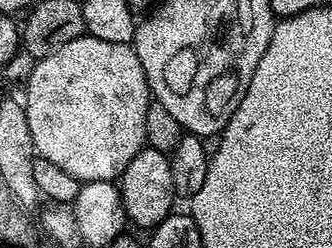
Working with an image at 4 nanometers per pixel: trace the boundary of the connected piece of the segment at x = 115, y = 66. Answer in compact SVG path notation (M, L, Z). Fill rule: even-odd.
M87 35L74 39L70 43L66 43L66 47L58 47L58 51L54 51L54 55L46 55L37 60L34 71L28 80L26 92L28 94L22 97L22 104L25 109L26 120L30 125L35 152L42 159L50 159L50 163L62 167L62 171L74 175L74 179L78 179L82 183L86 181L116 181L126 171L130 159L134 159L134 155L138 155L140 150L145 148L146 111L150 104L150 90L146 71L142 71L142 63L138 63L138 55L131 45L106 43L106 39L94 39Z

